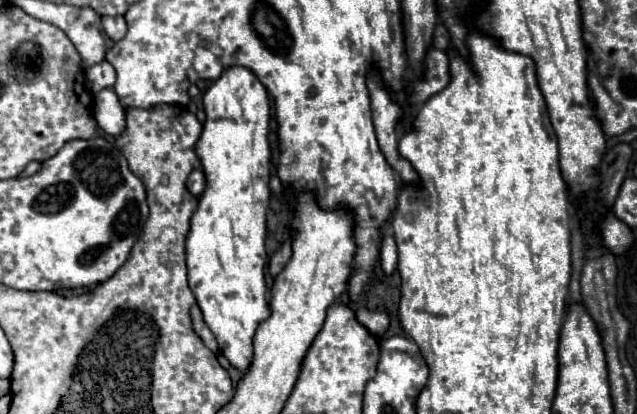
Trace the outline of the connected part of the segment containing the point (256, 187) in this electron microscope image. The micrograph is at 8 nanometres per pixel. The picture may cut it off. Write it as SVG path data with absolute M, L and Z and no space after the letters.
M229 66L223 74L207 88L203 96L203 106L207 122L203 134L197 142L197 156L203 164L207 188L199 196L197 212L191 218L191 230L187 236L187 270L189 286L197 298L197 304L203 312L203 320L219 342L221 354L235 366L241 374L251 366L253 360L253 336L257 326L271 316L267 282L265 282L265 214L269 208L269 162L271 162L271 144L269 144L269 94L259 78L243 66Z

